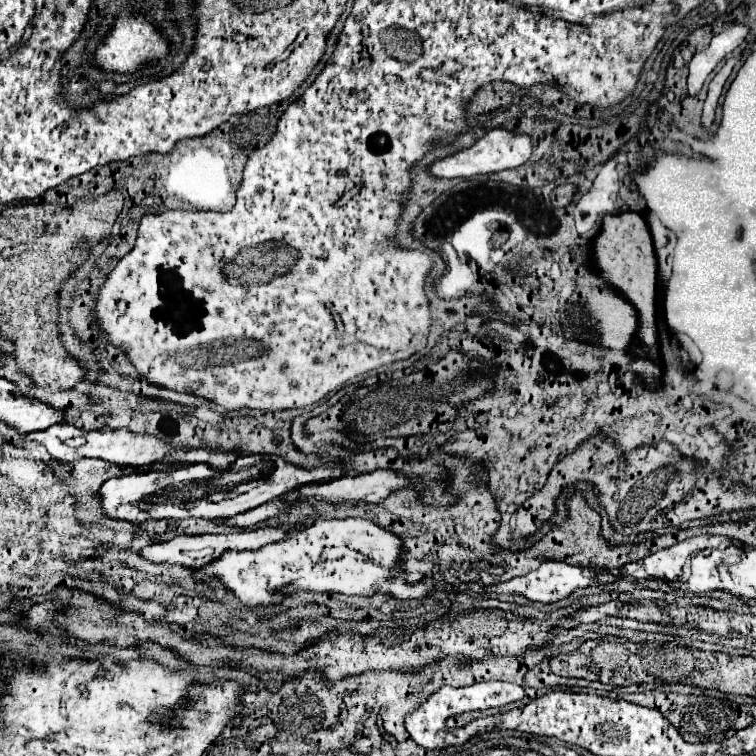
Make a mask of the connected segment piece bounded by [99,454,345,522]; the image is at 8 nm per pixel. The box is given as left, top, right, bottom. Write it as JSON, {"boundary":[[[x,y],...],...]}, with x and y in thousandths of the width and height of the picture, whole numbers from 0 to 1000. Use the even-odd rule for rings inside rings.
{"boundary":[[[324,601],[313,606],[303,622],[282,622],[271,614],[247,614],[226,622],[194,622],[179,627],[163,627],[157,632],[142,635],[134,653],[134,672],[149,683],[176,690],[192,690],[197,685],[306,685],[319,680],[321,675],[332,675],[335,669],[345,669],[351,664],[364,661],[366,656],[393,648],[393,643],[403,643],[411,638],[433,638],[435,632],[451,632],[456,627],[456,616],[446,614],[443,619],[425,616],[417,622],[406,622],[398,616],[388,616],[366,601]]]}

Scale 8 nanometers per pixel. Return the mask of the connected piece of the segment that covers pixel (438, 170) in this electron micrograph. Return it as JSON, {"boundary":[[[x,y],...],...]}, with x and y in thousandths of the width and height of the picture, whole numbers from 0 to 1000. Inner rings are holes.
{"boundary":[[[665,169],[649,172],[642,177],[634,188],[628,188],[623,196],[594,206],[589,212],[581,212],[570,220],[570,228],[581,235],[620,235],[620,233],[636,233],[636,230],[655,230],[663,225],[676,225],[681,220],[692,220],[705,206],[705,183],[689,175],[673,175]]]}

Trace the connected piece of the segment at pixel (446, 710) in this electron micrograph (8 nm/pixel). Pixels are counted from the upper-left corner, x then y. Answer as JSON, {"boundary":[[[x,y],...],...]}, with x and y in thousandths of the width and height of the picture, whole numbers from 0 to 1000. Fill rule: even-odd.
{"boundary":[[[634,902],[615,910],[599,910],[599,907],[583,907],[578,915],[573,915],[557,934],[552,934],[546,942],[536,947],[536,963],[546,979],[604,979],[602,984],[611,984],[640,964],[640,952],[624,954],[611,962],[593,964],[589,970],[589,954],[599,944],[623,942],[623,939],[647,939],[647,937],[665,937],[676,929],[684,929],[694,921],[694,913],[676,902]]]}

